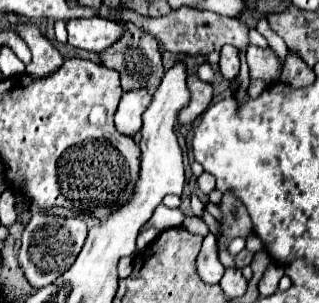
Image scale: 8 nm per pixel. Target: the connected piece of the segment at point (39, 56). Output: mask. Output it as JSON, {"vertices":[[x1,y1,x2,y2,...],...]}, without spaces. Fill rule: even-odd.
{"vertices":[[32,22,18,26,18,34,32,50,32,62,26,66,26,72,30,76,44,78,62,66,64,62,62,54,48,42,48,38]]}

